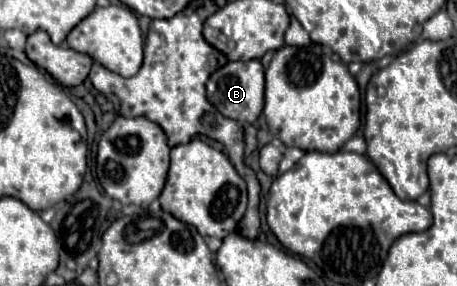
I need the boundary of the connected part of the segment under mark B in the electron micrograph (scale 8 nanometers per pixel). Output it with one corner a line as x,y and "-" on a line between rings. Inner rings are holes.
257,59
229,61
225,67
217,69
207,81
207,99
225,117
239,123
255,123
263,111
263,85
263,65

